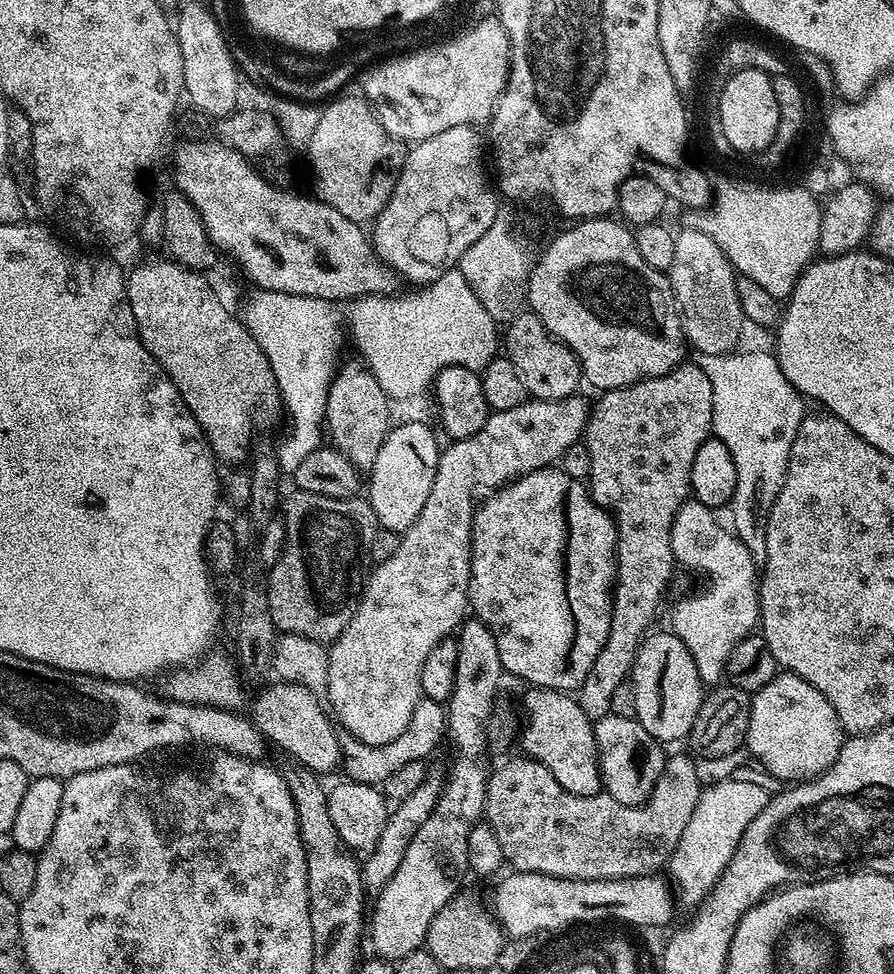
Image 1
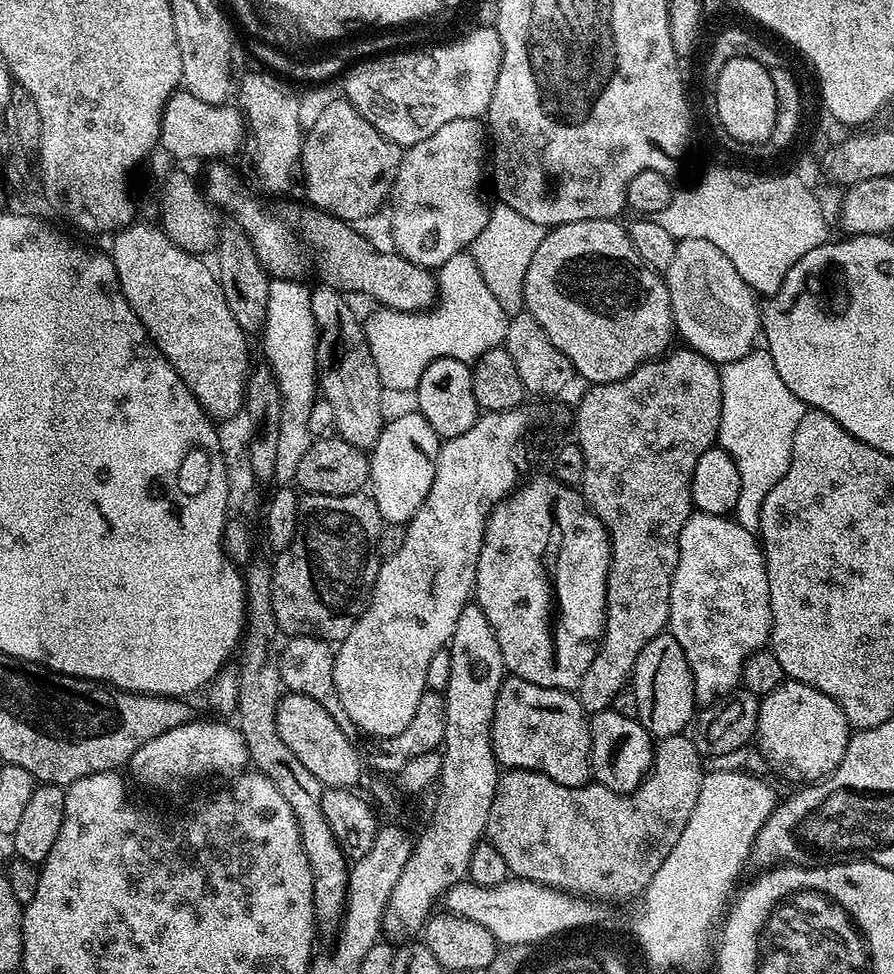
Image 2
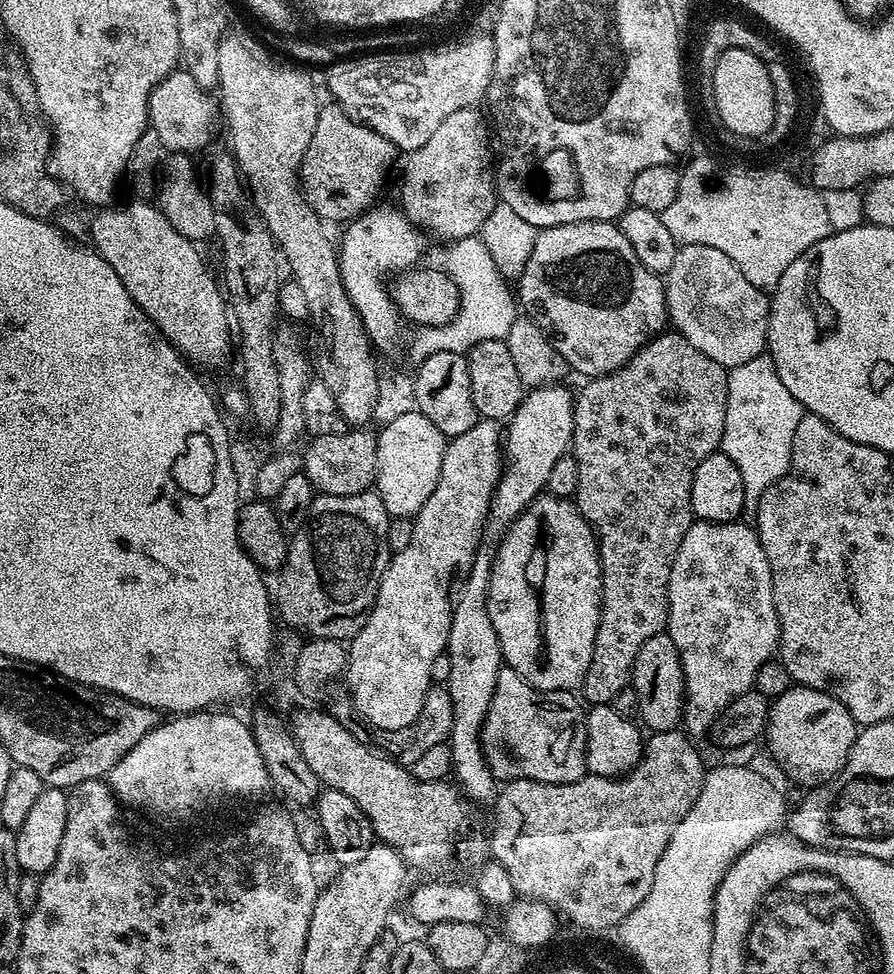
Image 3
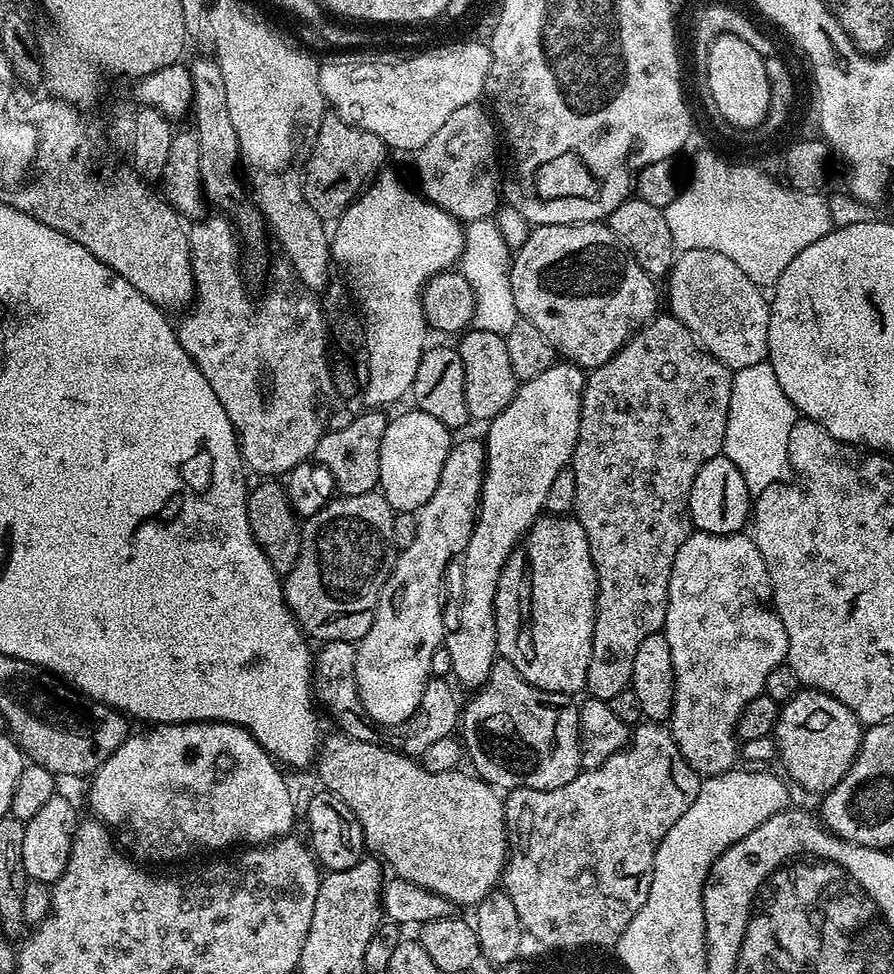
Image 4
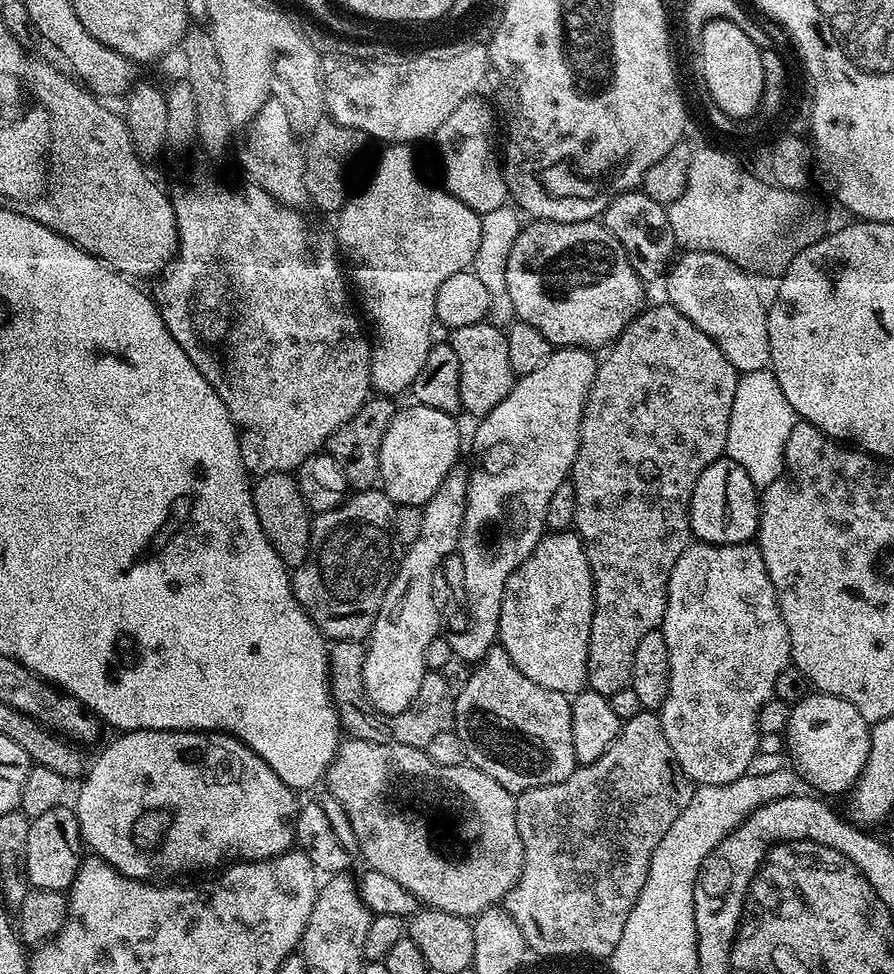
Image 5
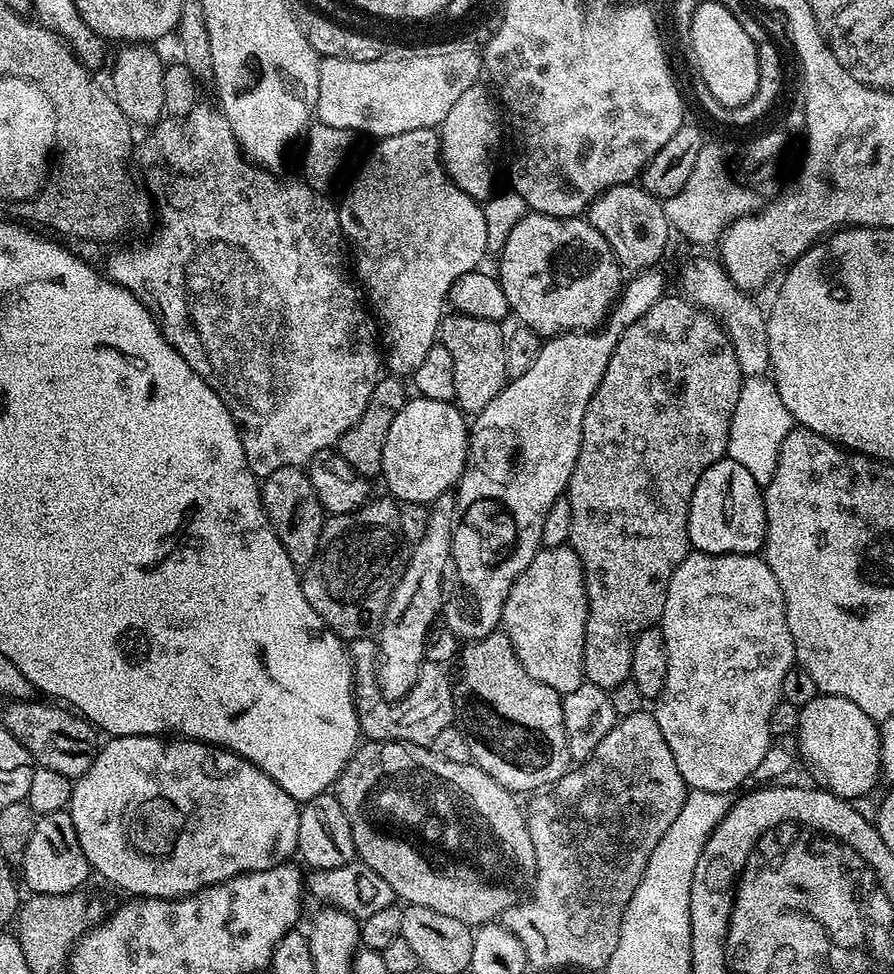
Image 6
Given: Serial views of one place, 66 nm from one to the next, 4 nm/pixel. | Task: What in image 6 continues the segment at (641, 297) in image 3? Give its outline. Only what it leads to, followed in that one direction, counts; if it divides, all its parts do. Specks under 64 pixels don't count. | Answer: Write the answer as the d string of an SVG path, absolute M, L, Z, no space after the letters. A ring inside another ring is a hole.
M529 211L527 216L523 216L518 222L518 226L514 226L514 230L510 230L510 238L506 238L503 248L498 253L500 259L500 272L498 271L498 279L502 290L506 294L506 302L513 317L517 316L519 323L523 327L534 330L541 338L551 338L560 336L564 332L591 332L599 329L604 321L608 319L608 314L612 310L613 304L616 303L622 291L622 269L616 256L610 250L610 246L606 242L606 238L602 238L602 234L598 234L598 230L594 230L594 226L588 223L587 219L577 218L575 216L544 216L541 212Z

